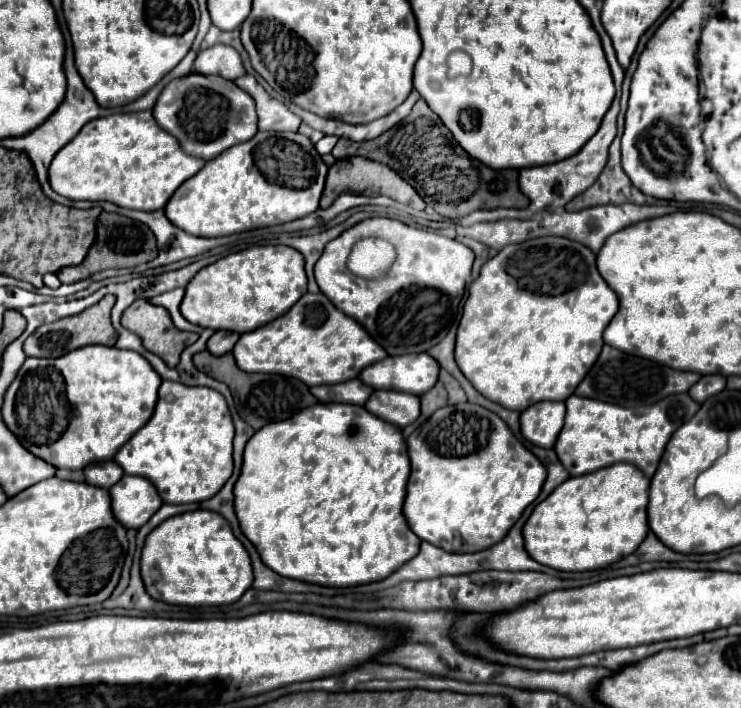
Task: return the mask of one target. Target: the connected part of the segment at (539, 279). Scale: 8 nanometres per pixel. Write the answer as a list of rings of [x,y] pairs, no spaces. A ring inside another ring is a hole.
[[[533,238],[525,240],[523,244],[505,246],[495,258],[489,258],[483,266],[479,276],[469,284],[467,300],[463,306],[463,318],[457,330],[457,346],[455,346],[455,360],[459,362],[459,368],[463,370],[465,378],[479,390],[485,398],[491,398],[493,402],[499,402],[501,406],[507,406],[509,410],[523,412],[527,406],[541,402],[541,400],[559,400],[563,402],[567,396],[575,392],[579,382],[585,378],[587,370],[595,364],[595,358],[599,356],[599,350],[603,348],[603,330],[611,322],[611,318],[619,310],[619,298],[613,294],[613,290],[607,286],[607,282],[601,278],[601,274],[595,268],[595,254],[573,240],[567,238]]]

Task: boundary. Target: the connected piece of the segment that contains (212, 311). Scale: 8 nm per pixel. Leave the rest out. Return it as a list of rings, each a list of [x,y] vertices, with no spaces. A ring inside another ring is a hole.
[[[253,246],[199,270],[185,288],[181,314],[203,328],[245,334],[283,316],[305,292],[303,254],[289,246]]]

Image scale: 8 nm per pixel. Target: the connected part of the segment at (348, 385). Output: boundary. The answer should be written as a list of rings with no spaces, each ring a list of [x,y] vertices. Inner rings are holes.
[[[355,378],[355,380],[347,380],[333,386],[313,386],[311,394],[319,402],[347,402],[347,404],[363,406],[367,398],[373,394],[373,388],[359,382],[359,378]]]

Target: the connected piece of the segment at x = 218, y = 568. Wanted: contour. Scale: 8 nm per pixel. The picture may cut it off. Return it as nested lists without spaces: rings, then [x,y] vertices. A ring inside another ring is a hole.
[[[195,510],[167,518],[145,540],[141,576],[147,592],[181,606],[223,606],[237,602],[253,584],[251,558],[235,538],[229,522],[211,510]]]

